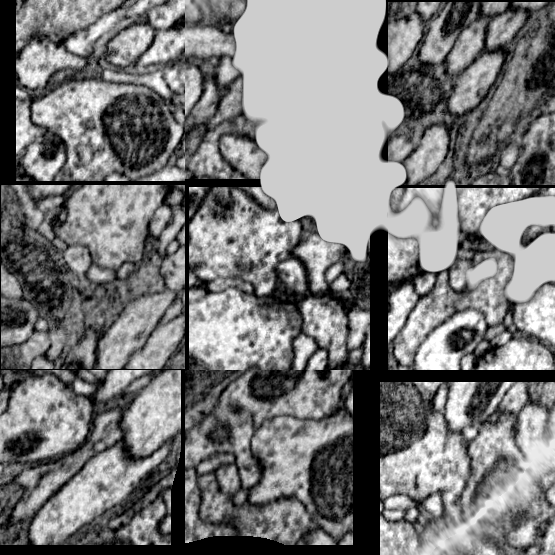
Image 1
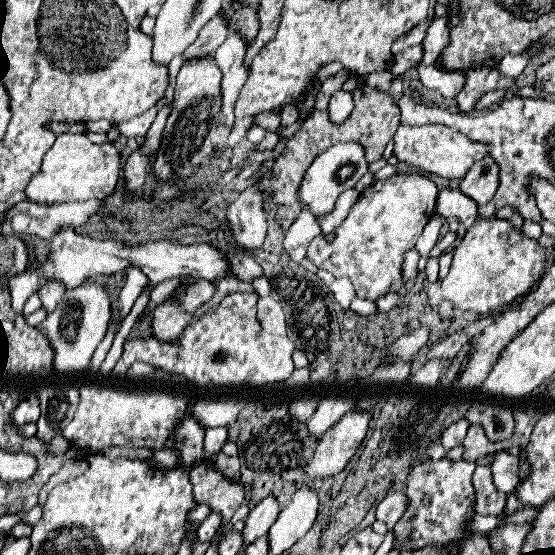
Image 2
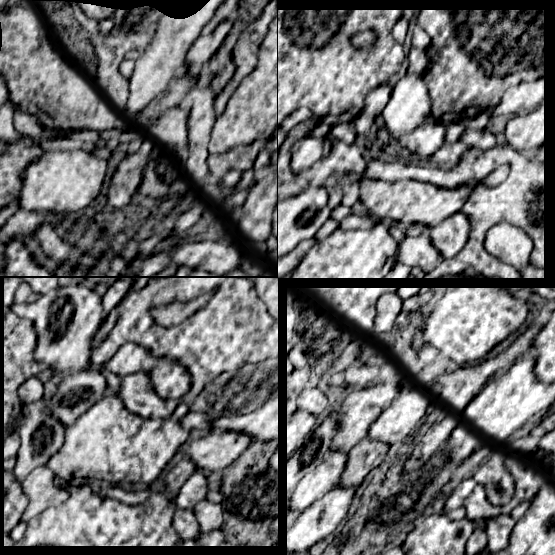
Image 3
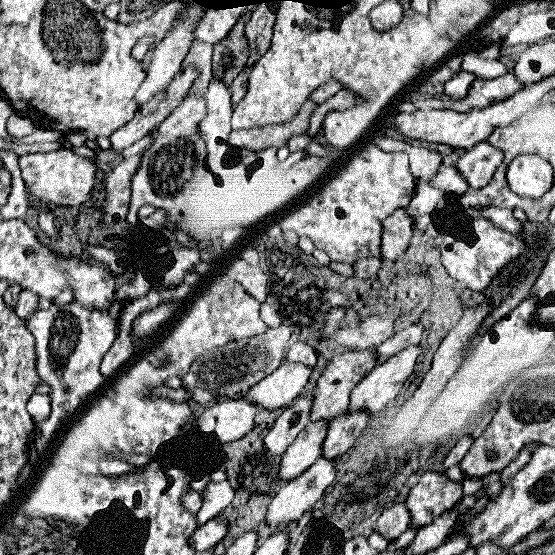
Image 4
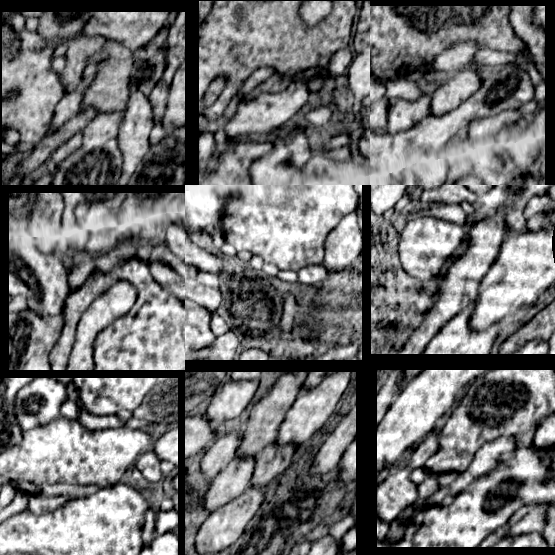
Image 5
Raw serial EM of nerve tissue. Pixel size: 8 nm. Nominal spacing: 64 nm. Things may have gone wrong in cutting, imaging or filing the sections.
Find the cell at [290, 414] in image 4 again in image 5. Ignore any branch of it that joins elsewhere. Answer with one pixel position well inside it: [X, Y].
[224, 451]

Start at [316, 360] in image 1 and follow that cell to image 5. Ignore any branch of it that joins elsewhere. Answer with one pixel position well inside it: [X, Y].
[166, 551]

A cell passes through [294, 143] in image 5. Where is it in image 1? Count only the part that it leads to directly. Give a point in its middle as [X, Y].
[438, 360]

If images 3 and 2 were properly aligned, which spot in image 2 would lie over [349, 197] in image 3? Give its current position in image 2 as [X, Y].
[388, 146]

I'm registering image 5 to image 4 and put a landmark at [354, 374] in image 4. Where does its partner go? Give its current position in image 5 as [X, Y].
[292, 393]

